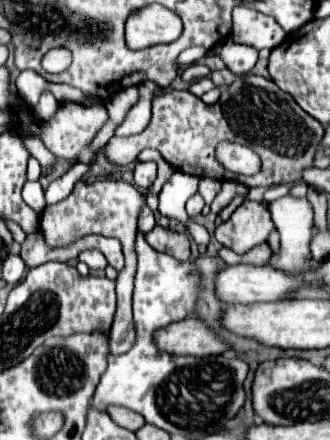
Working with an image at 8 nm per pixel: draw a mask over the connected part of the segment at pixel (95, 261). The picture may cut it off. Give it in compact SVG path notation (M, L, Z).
M84 249L78 255L78 261L84 261L90 269L104 269L108 265L106 257L102 257L102 253L98 253L96 249Z

